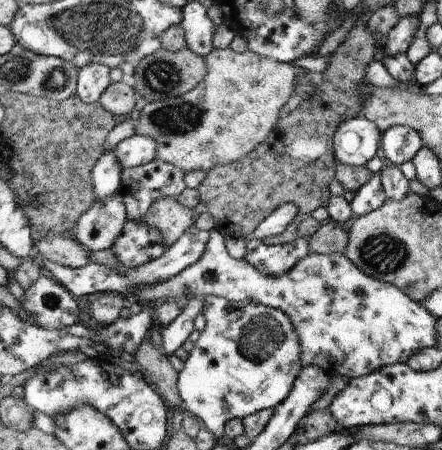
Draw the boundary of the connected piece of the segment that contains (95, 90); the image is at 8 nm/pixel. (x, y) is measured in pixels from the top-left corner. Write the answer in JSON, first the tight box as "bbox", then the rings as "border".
{"bbox":[76,63,110,103],"border":[[[90,63],[80,69],[77,75],[76,94],[86,103],[93,103],[101,98],[101,94],[110,84],[110,67],[100,63]]]}

